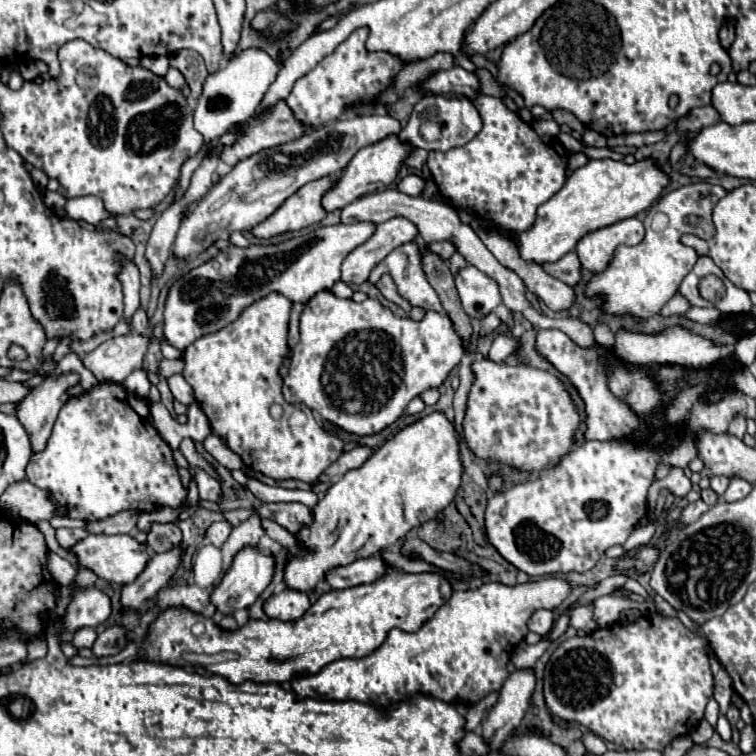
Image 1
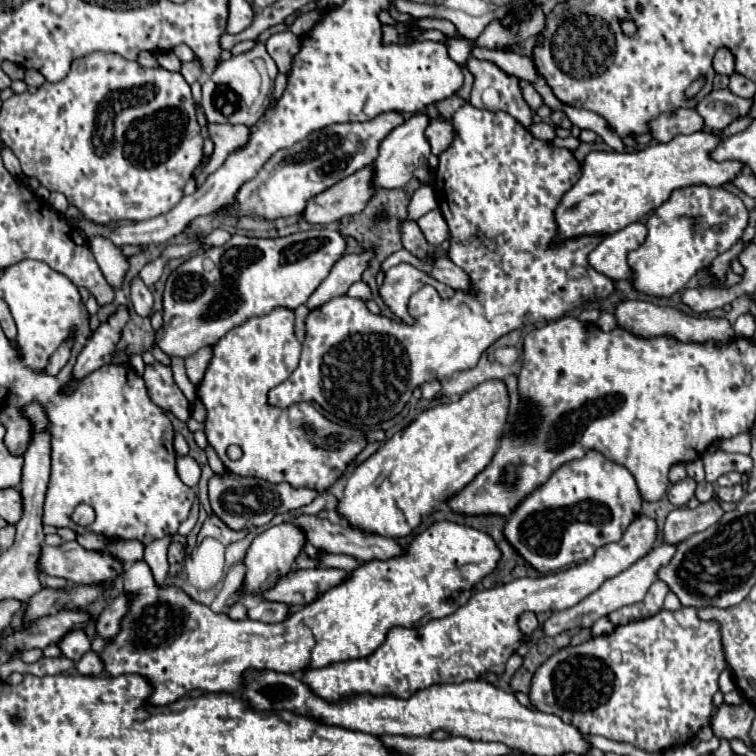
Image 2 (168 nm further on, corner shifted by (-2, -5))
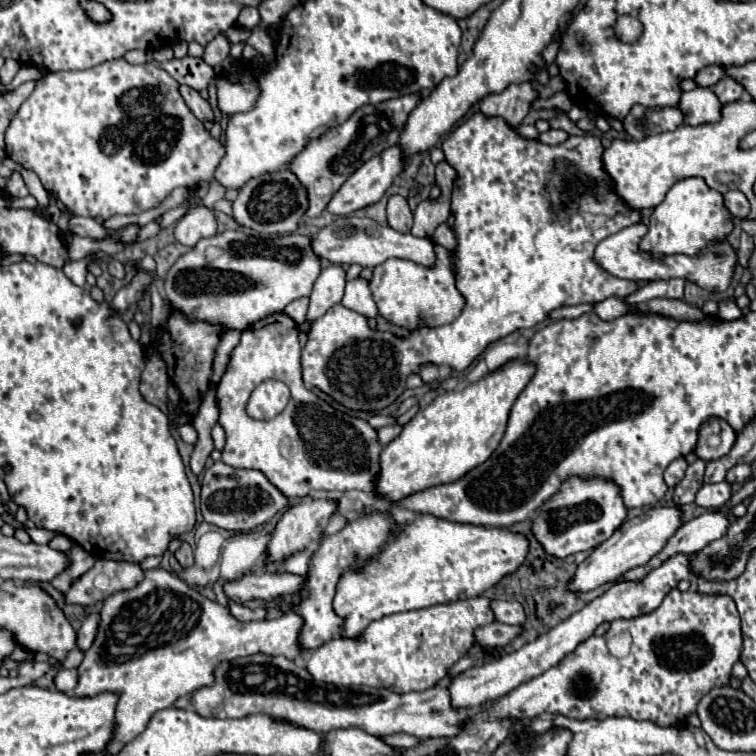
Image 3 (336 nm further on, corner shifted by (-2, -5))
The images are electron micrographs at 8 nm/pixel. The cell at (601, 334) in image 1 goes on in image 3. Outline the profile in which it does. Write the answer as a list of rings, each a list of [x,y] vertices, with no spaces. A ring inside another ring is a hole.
[[[609,296],[601,302],[597,302],[593,306],[593,312],[601,318],[601,320],[615,320],[617,316],[623,316],[625,312],[629,312],[631,304],[625,302],[625,298],[619,298],[619,296]]]

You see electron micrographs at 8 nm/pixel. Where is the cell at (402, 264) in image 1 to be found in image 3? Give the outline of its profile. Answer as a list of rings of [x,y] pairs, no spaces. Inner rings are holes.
[[[439,244],[433,246],[435,246],[433,266],[421,266],[411,260],[389,258],[373,268],[373,278],[369,280],[369,288],[373,292],[373,300],[379,308],[379,314],[387,322],[407,330],[417,330],[423,326],[437,328],[453,322],[461,314],[465,298],[455,286],[455,272],[453,272],[455,258],[447,248]]]

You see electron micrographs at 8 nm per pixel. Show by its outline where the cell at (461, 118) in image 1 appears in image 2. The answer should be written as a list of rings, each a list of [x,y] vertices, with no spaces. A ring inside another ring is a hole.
[[[435,116],[431,118],[429,126],[425,128],[425,136],[431,144],[431,150],[435,156],[439,156],[443,150],[447,150],[455,140],[455,126],[449,118]]]

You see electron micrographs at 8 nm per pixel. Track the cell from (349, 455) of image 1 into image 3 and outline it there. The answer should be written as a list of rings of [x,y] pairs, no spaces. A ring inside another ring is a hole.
[[[215,462],[211,468],[203,472],[203,482],[201,482],[203,520],[223,530],[249,532],[259,524],[269,522],[279,510],[287,506],[289,500],[281,496],[281,492],[277,492],[277,488],[273,488],[273,484],[269,484],[269,480],[265,480],[265,476],[259,470],[233,468],[223,462]]]

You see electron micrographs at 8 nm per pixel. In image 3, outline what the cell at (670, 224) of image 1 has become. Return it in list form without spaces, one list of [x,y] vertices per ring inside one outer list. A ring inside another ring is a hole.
[[[703,178],[679,180],[665,196],[665,200],[655,206],[649,222],[649,232],[641,240],[641,250],[651,254],[697,254],[711,240],[723,240],[733,228],[729,210],[723,204],[723,196],[709,188]]]

